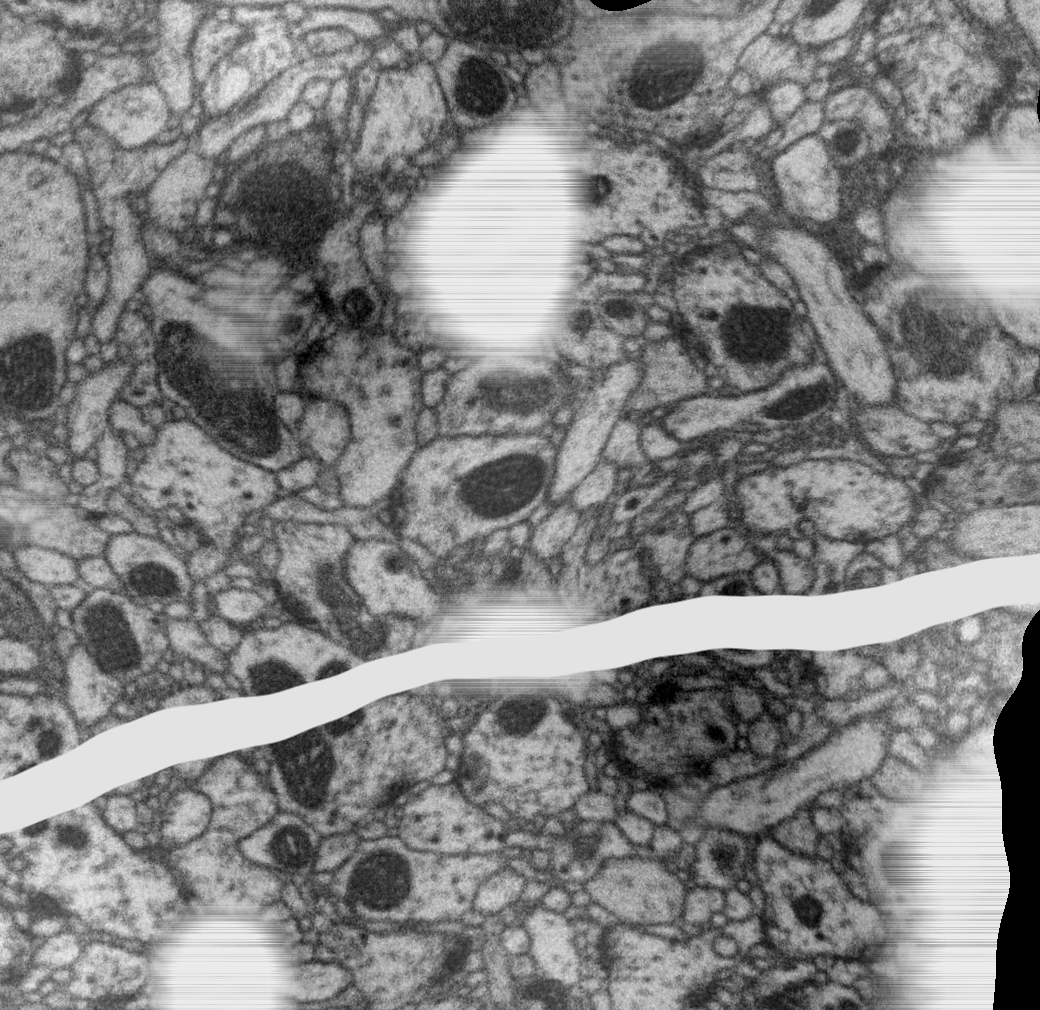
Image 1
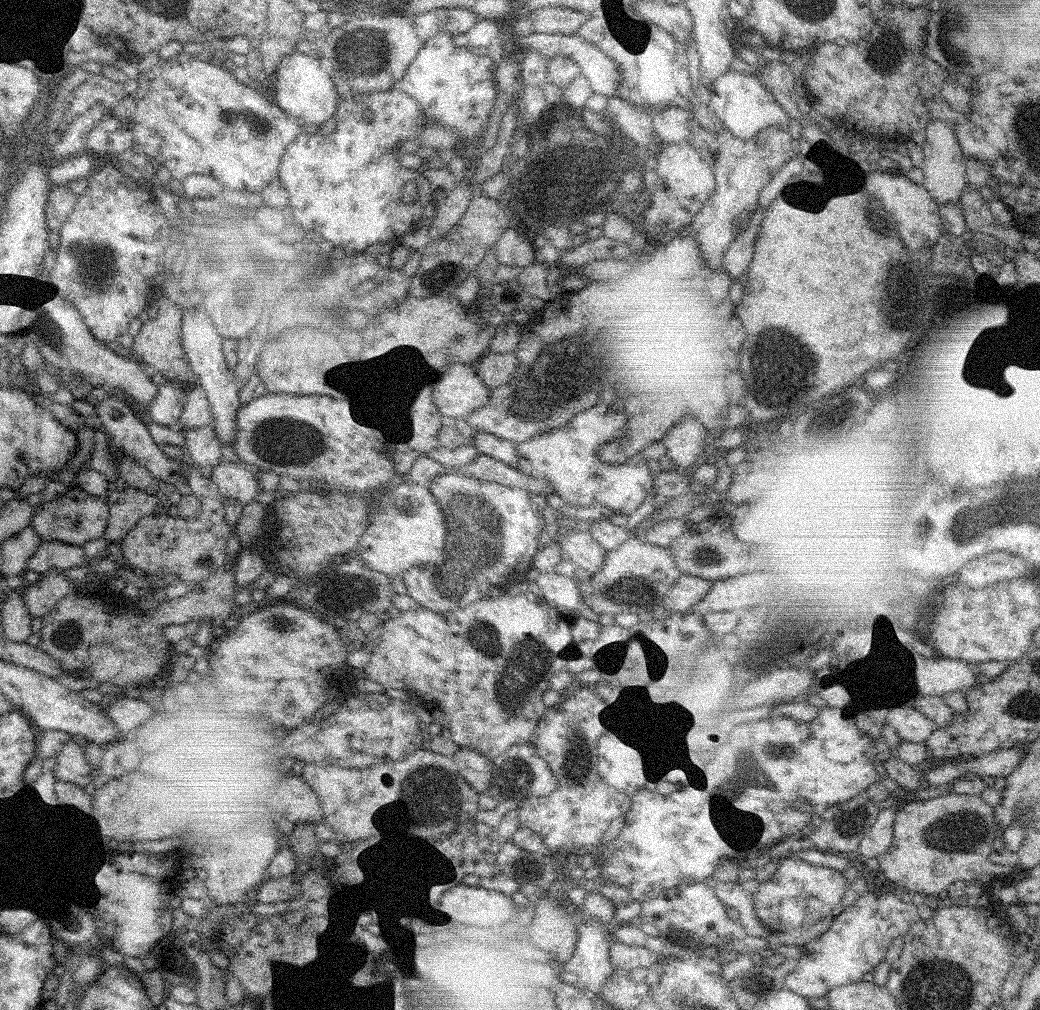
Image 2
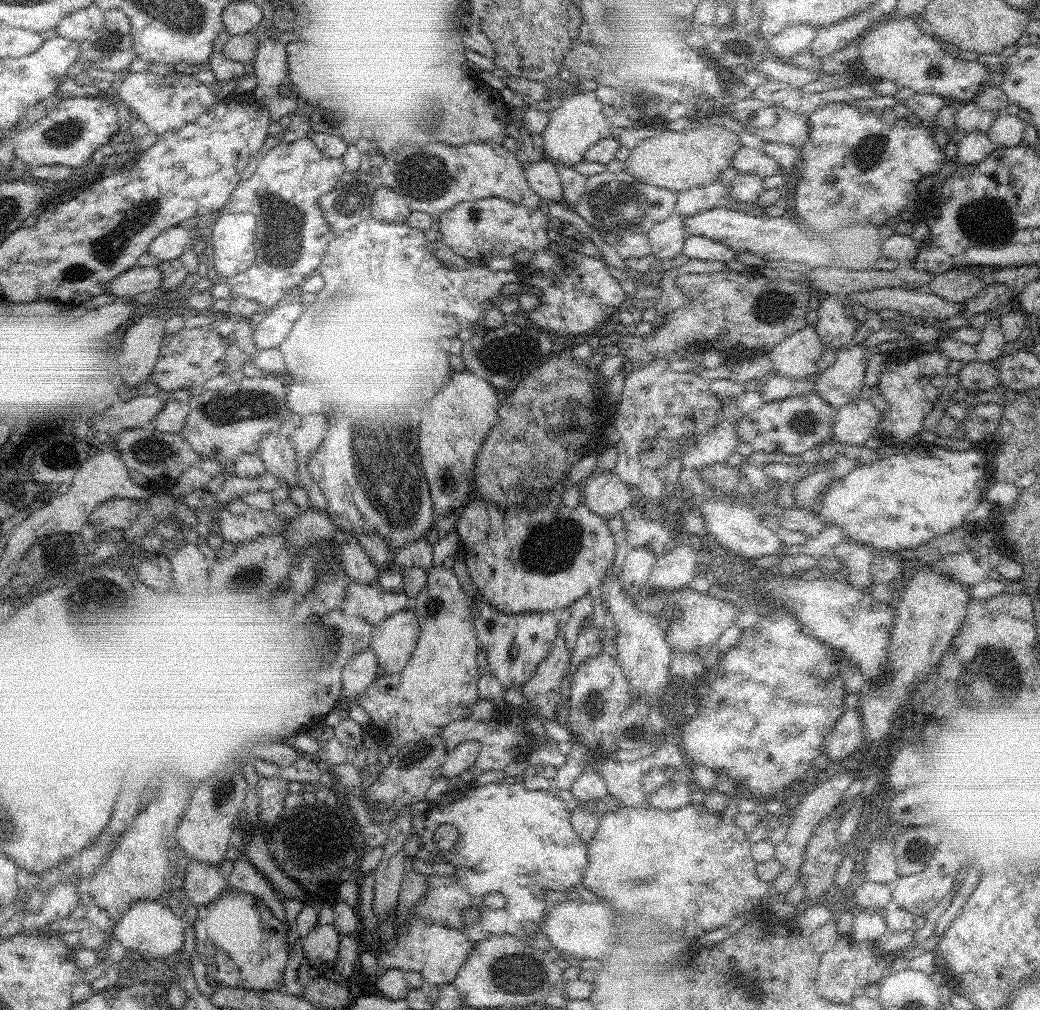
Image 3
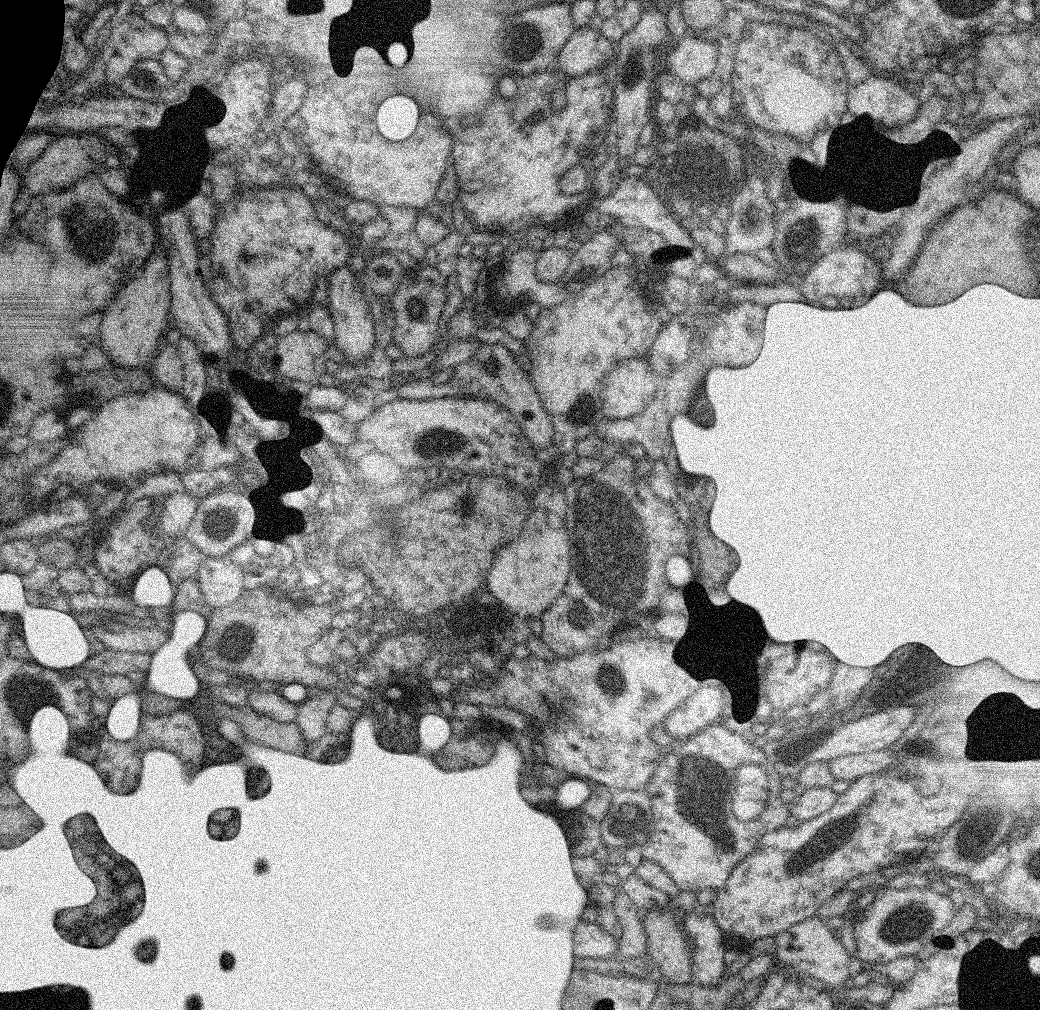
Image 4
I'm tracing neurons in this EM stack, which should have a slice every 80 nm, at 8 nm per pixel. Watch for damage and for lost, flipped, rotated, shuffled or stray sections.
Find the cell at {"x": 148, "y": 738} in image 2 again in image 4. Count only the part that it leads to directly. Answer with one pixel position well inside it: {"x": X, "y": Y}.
{"x": 312, "y": 715}

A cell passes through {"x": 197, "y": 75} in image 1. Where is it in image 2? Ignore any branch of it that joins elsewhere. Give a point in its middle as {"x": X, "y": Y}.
{"x": 676, "y": 20}

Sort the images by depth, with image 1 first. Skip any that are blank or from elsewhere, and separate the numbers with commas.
1, 2, 3, 4

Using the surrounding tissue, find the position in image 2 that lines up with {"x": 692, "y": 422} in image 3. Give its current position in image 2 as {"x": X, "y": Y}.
{"x": 153, "y": 530}

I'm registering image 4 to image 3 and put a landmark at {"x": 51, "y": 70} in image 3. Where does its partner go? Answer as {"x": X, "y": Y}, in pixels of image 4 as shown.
{"x": 914, "y": 991}

